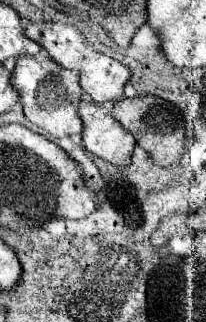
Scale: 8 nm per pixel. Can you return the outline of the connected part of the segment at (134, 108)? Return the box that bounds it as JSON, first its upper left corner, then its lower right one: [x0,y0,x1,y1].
[112,95,188,167]

